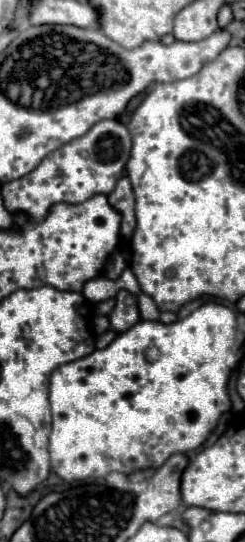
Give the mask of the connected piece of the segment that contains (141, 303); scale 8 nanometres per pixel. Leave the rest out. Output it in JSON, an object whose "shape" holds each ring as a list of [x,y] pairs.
{"shape":[[[140,293],[138,296],[138,309],[140,319],[147,319],[147,321],[153,321],[153,319],[159,319],[161,311],[159,307],[155,305],[155,301],[144,293]]]}

